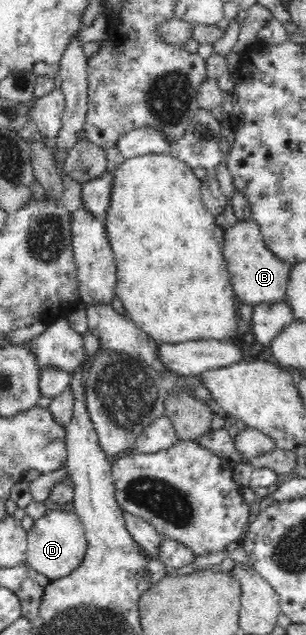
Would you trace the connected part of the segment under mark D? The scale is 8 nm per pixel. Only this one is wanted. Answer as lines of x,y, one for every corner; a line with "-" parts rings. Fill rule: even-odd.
49,509
45,516
35,521
35,526
28,531
27,539
28,549
25,563
47,576
51,582
75,571
84,560
88,548
84,526
74,511

